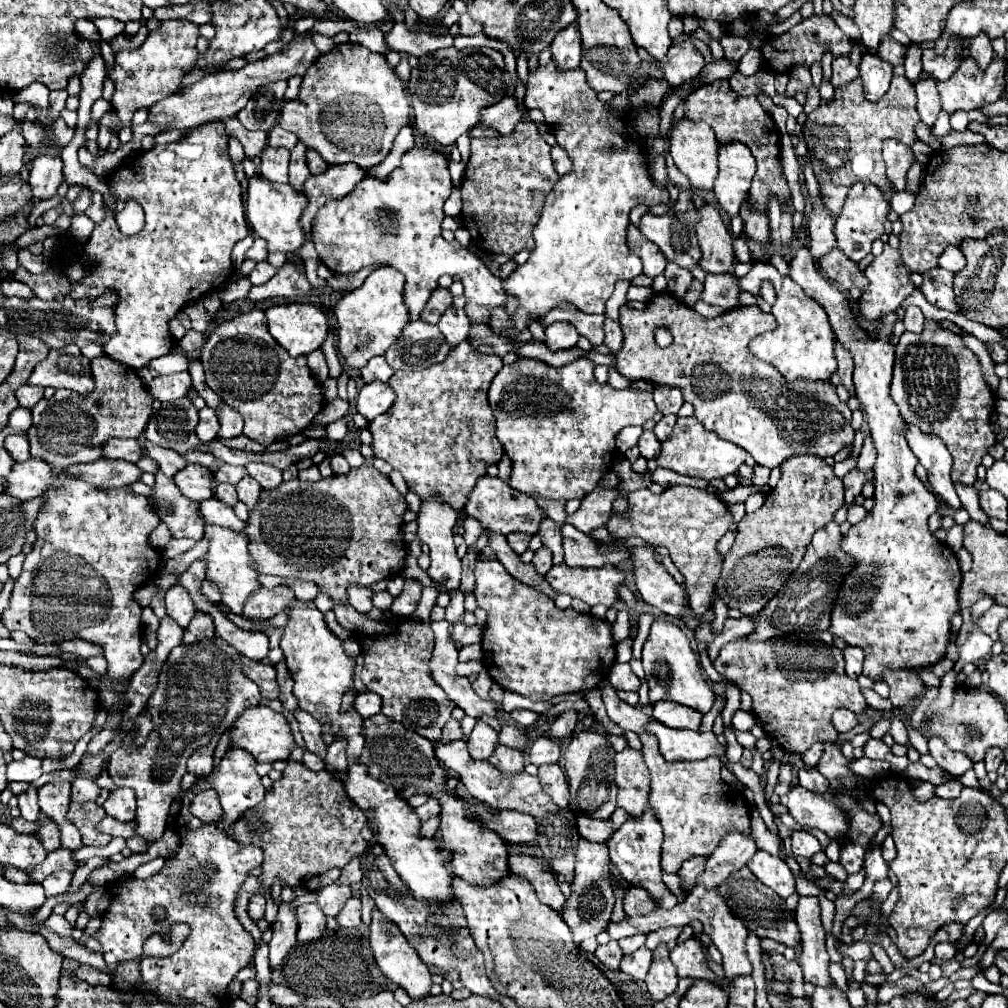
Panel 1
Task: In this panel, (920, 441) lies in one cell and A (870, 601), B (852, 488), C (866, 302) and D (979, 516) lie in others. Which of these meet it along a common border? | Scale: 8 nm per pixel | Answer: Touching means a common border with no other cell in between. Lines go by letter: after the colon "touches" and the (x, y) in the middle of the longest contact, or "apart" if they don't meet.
A: touches (908, 445)
B: apart
C: apart
D: touches (957, 495)

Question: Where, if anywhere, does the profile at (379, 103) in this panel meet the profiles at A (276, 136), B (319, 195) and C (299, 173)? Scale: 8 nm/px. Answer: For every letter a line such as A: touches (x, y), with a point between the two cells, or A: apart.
A: touches (289, 131)
B: touches (348, 162)
C: touches (304, 144)

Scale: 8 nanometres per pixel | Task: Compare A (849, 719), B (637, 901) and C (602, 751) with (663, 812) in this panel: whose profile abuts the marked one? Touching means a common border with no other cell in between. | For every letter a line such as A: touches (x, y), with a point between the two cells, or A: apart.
A: apart
B: apart
C: apart

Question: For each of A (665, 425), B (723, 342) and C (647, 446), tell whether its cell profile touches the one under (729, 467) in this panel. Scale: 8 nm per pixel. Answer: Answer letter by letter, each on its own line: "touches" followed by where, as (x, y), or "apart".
A: touches (672, 431)
B: touches (719, 435)
C: touches (660, 450)

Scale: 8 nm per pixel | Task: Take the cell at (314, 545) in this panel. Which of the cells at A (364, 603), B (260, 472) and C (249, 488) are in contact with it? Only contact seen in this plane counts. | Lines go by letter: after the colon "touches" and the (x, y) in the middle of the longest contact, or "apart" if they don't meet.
A: touches (351, 585)
B: touches (273, 487)
C: touches (258, 502)

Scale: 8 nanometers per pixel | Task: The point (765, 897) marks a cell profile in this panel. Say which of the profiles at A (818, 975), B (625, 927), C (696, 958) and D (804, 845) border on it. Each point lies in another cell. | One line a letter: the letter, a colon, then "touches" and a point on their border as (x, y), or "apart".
A: touches (799, 928)
B: touches (731, 909)
C: apart
D: apart

